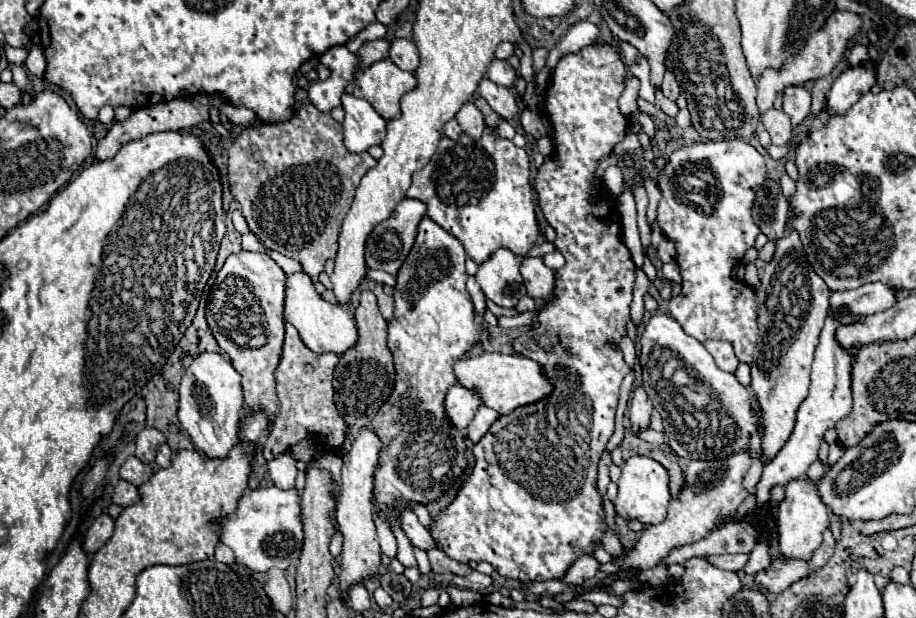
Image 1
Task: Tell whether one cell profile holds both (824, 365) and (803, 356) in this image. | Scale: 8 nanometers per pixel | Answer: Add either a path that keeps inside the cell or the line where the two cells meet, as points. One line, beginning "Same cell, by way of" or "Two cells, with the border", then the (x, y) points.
Two cells, with the border (790, 437), (795, 427), (797, 410), (801, 402), (809, 395), (814, 355), (819, 343), (821, 330), (831, 309)

